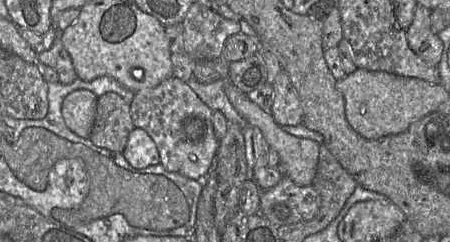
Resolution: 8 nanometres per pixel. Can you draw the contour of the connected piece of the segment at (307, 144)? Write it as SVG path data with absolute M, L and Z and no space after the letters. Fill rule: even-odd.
M229 78L223 81L224 90L230 103L242 116L244 122L250 126L258 127L262 131L269 147L278 153L284 165L284 175L289 177L296 185L312 185L317 172L320 145L311 139L296 137L285 132L281 126L276 123L269 111L264 111L256 103L251 101L246 93L229 81Z

